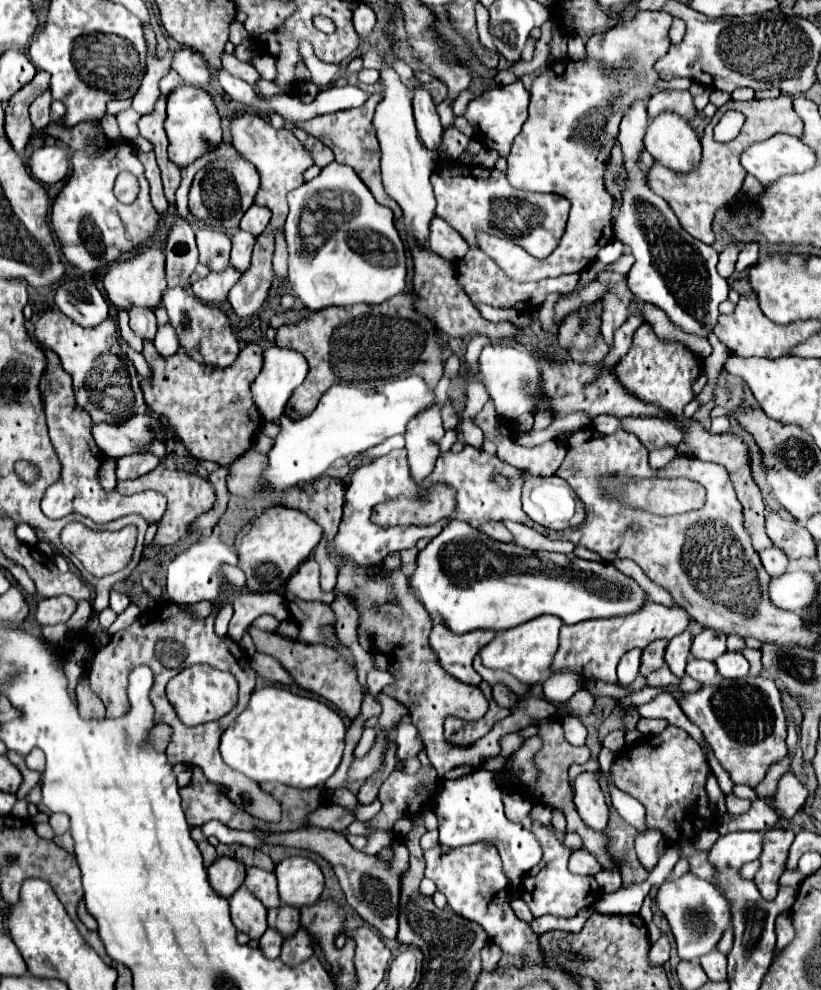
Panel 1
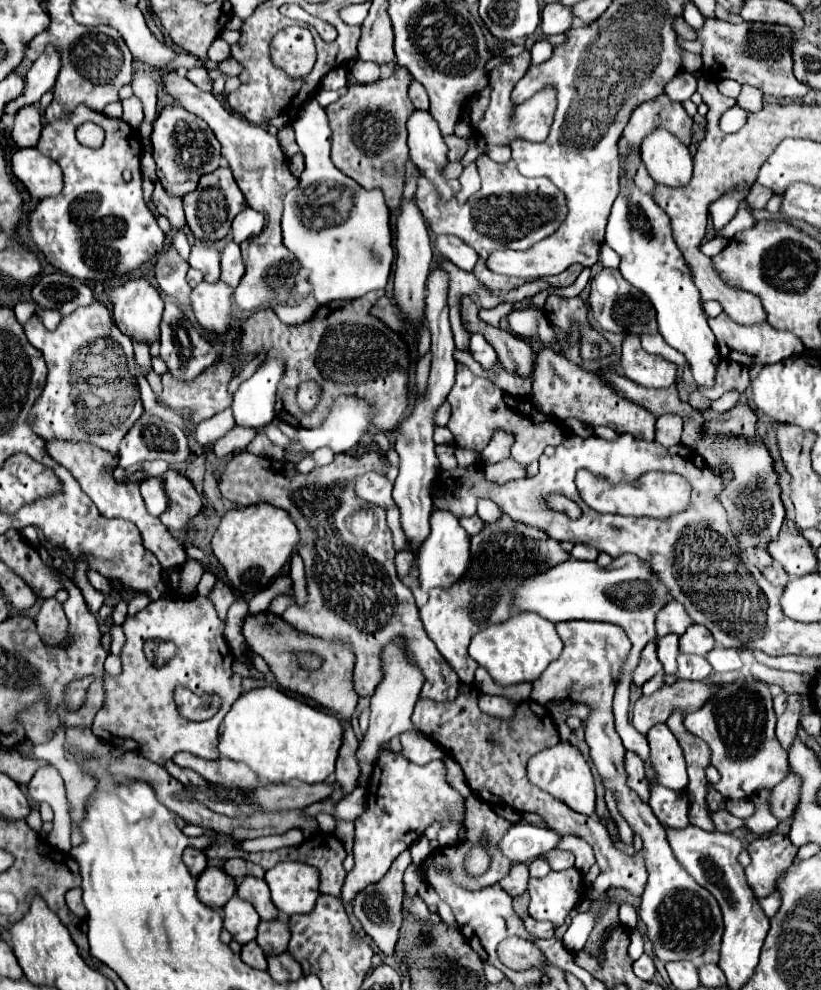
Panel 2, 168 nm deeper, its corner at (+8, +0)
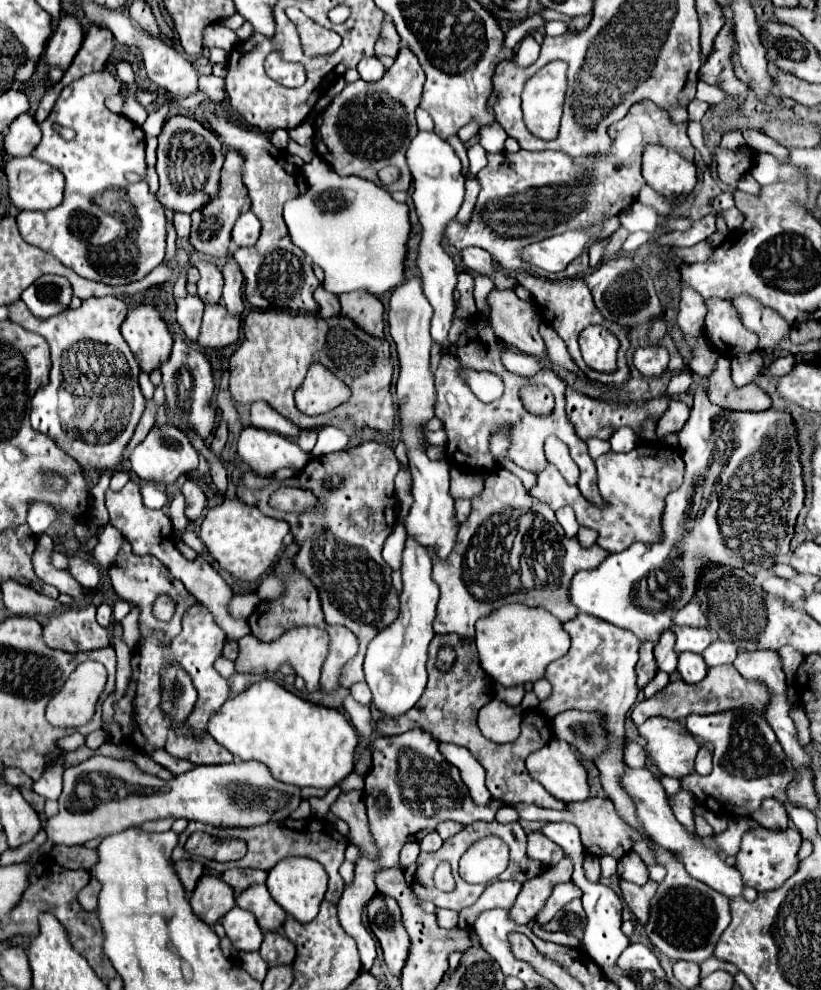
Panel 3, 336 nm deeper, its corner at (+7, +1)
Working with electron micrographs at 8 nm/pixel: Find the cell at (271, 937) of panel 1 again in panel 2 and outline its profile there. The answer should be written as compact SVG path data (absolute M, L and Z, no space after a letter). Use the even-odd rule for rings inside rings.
M255 941L243 945L243 949L241 949L241 959L243 959L247 965L259 969L259 971L265 971L265 969L267 969L267 959L265 959L263 951L259 949L259 945L257 945Z

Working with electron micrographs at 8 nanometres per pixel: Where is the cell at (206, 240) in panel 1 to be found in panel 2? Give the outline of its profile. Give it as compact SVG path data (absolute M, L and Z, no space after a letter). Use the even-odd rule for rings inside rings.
M195 243L191 249L189 265L203 273L203 281L219 281L219 251L209 243Z

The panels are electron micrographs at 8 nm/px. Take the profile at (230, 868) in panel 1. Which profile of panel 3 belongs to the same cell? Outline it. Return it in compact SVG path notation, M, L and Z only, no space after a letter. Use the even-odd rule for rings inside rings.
M204 874L198 880L194 894L190 896L190 904L194 914L206 924L216 924L232 906L236 906L234 890L220 880L220 876Z

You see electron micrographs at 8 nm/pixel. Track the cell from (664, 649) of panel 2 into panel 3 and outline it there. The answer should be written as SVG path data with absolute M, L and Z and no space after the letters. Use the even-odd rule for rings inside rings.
M666 630L658 644L654 646L654 658L658 662L658 668L672 674L676 672L676 666L678 666L678 654L674 652L674 632L672 630Z

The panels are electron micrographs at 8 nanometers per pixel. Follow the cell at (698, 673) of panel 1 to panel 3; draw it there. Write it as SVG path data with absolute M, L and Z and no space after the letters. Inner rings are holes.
M684 652L678 658L678 672L682 674L682 680L688 684L696 684L700 680L704 680L708 666L704 662L704 658L700 654L694 652Z

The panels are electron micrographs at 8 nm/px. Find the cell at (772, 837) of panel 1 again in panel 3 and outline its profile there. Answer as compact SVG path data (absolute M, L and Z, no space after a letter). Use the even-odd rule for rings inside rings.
M756 828L748 834L744 834L742 838L742 846L740 852L736 856L736 868L742 874L742 880L746 886L758 890L758 892L768 892L768 890L776 890L784 884L784 880L788 880L796 868L798 868L798 850L800 850L802 838L798 834L798 830L768 830L768 828Z

